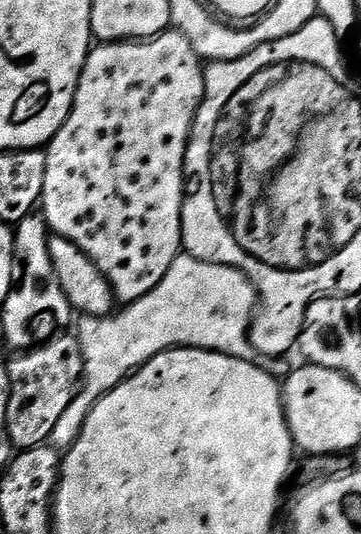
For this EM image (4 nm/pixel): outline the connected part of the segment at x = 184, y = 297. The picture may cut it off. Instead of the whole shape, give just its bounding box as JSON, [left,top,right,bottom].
[49,253,259,449]

